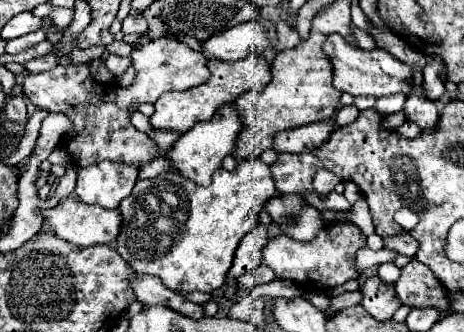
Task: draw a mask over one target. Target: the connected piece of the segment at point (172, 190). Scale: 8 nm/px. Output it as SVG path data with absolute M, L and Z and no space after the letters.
M259 157L243 161L235 171L217 169L209 187L185 179L179 171L165 171L153 179L137 179L131 197L125 197L119 205L123 221L115 239L115 249L131 269L137 273L157 275L163 285L173 291L211 293L225 283L241 237L253 229L261 207L275 195L275 191L271 171Z

